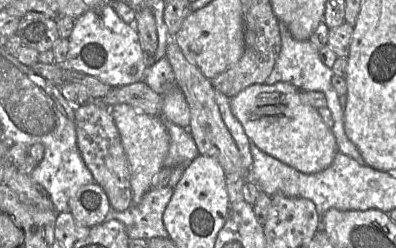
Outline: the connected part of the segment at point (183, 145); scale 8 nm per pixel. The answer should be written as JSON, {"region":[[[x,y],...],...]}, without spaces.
{"region":[[[163,119],[163,123],[169,135],[169,149],[163,167],[187,167],[200,155],[191,133],[166,119]]]}

